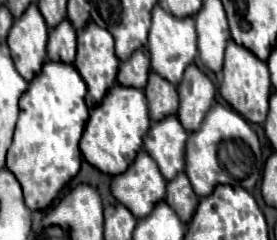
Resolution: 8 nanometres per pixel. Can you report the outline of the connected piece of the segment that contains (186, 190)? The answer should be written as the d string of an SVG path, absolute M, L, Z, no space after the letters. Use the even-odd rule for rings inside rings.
M178 173L174 179L168 181L168 195L164 201L176 211L176 215L180 215L180 221L188 223L192 219L198 197L192 191L192 185L188 183L188 177L184 173Z

